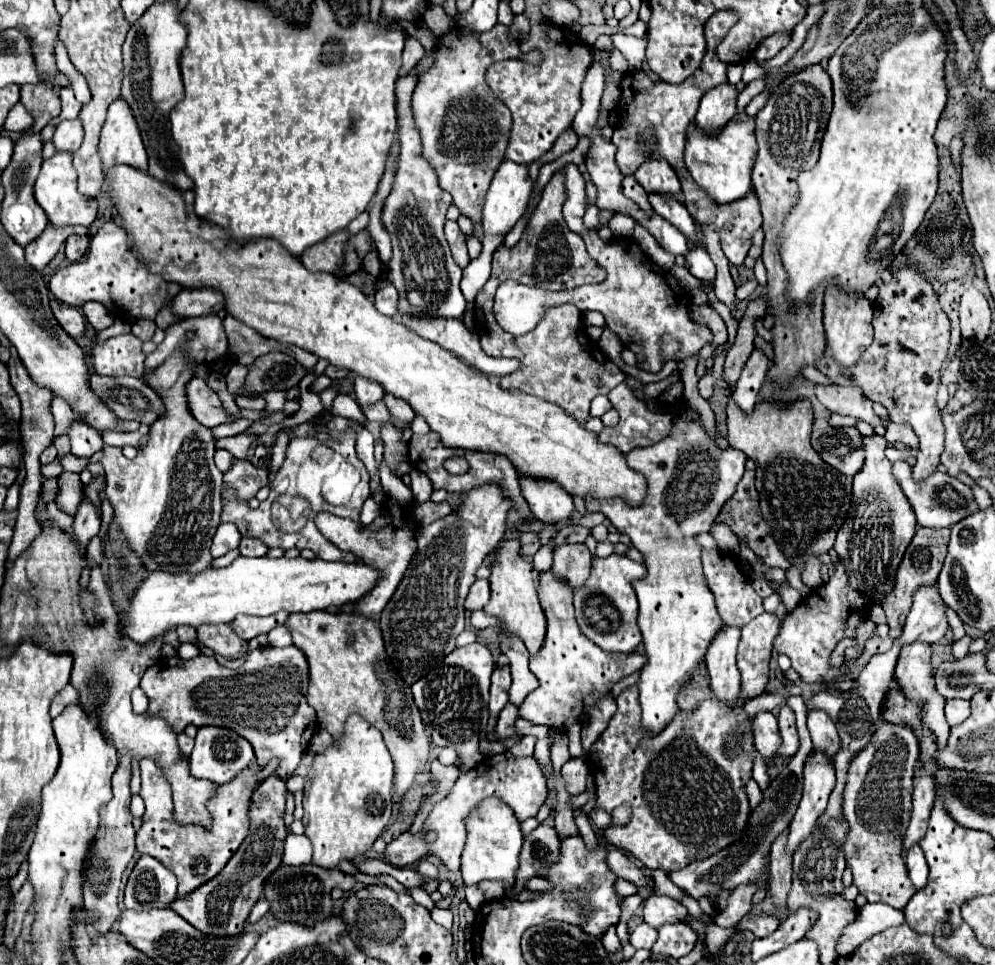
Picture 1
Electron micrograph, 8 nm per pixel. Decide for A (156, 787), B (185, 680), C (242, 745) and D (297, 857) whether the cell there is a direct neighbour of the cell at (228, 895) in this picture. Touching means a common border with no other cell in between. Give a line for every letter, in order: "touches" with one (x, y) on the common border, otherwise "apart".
A: touches (234, 852)
B: touches (280, 777)
C: apart
D: touches (283, 848)

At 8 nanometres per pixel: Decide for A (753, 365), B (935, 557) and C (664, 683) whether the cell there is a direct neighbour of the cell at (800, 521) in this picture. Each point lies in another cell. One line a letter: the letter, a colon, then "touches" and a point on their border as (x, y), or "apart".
A: touches (741, 409)
B: apart
C: touches (740, 451)

